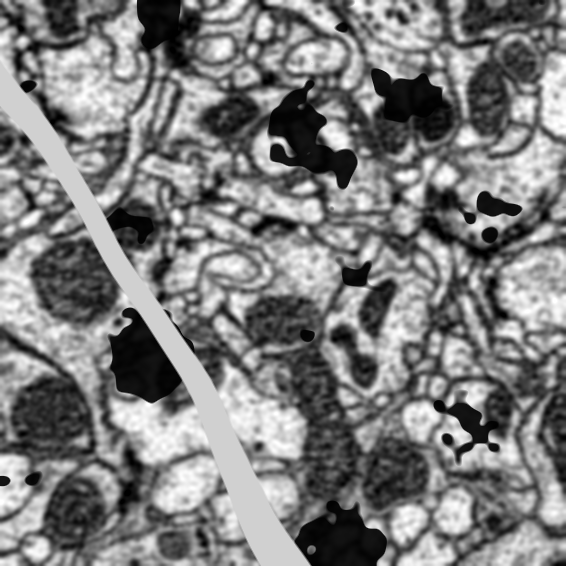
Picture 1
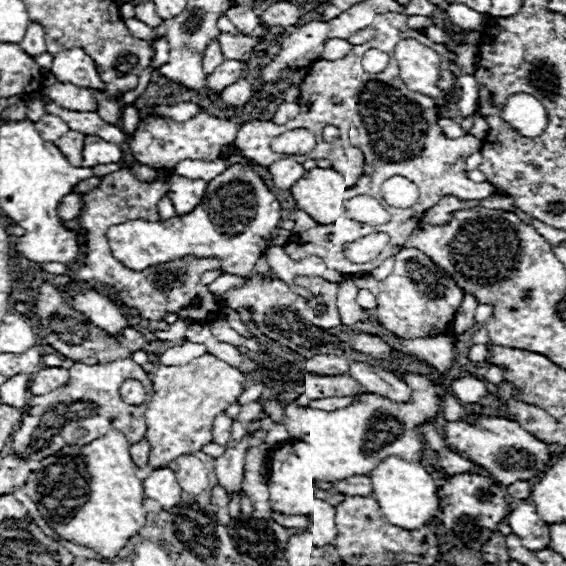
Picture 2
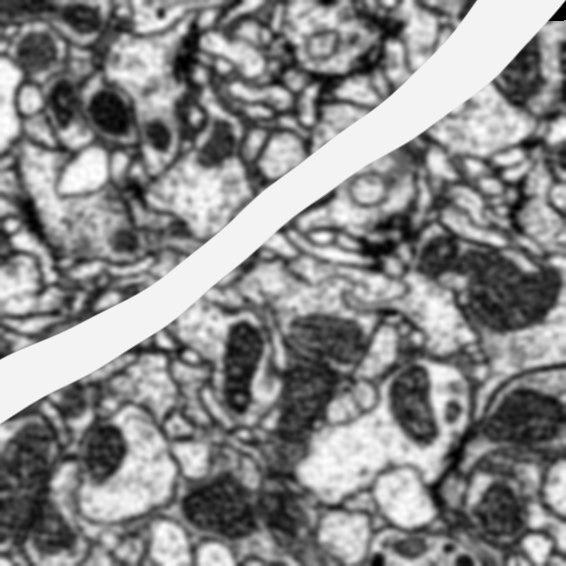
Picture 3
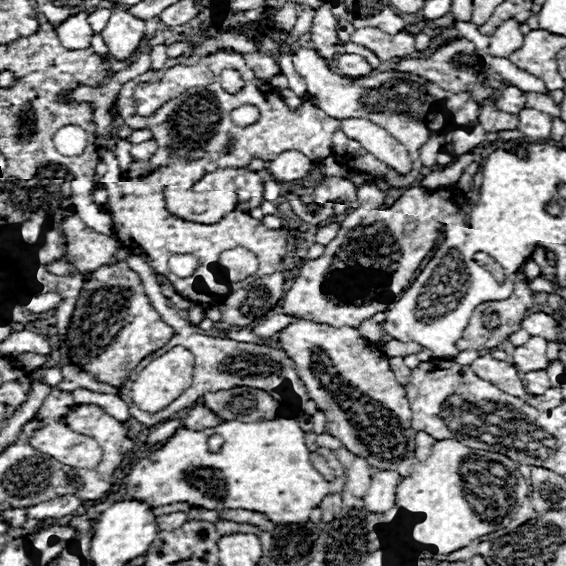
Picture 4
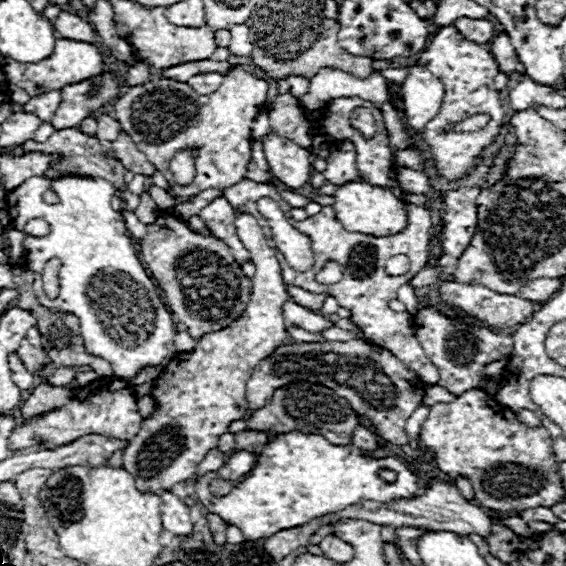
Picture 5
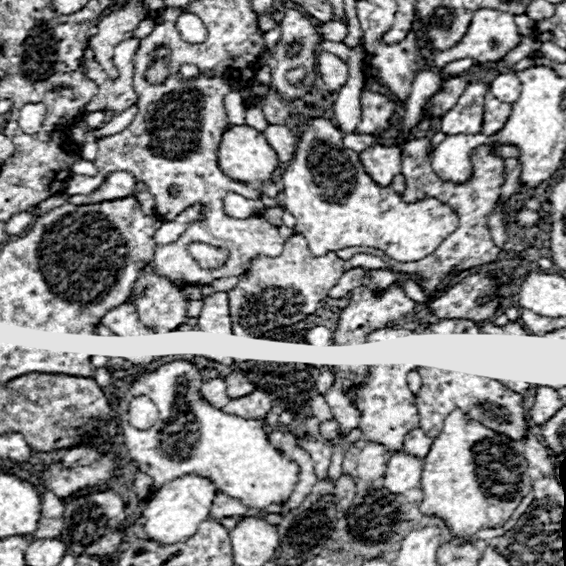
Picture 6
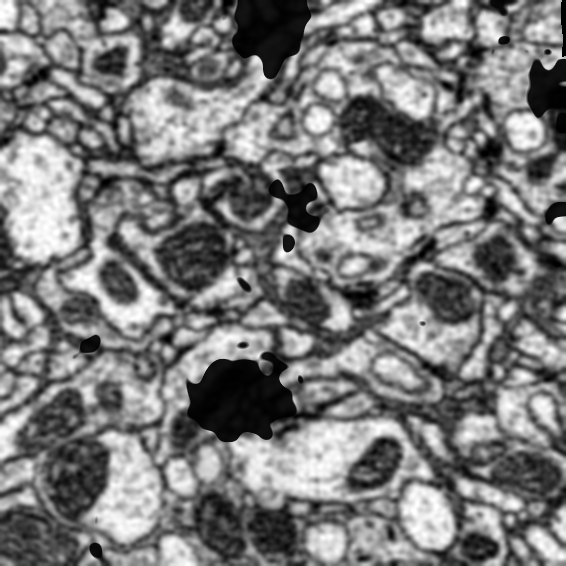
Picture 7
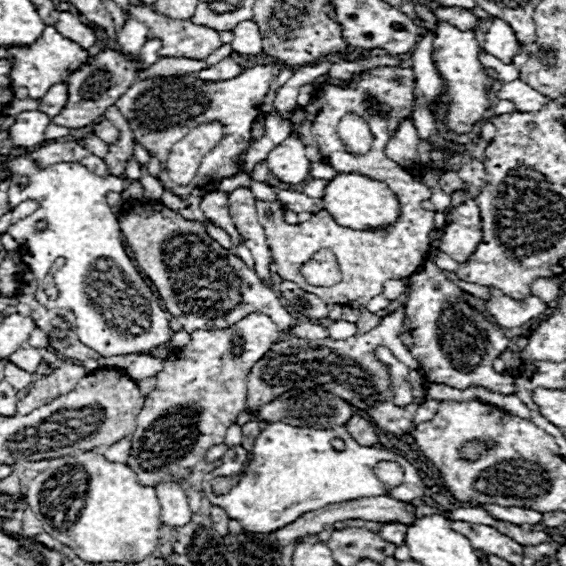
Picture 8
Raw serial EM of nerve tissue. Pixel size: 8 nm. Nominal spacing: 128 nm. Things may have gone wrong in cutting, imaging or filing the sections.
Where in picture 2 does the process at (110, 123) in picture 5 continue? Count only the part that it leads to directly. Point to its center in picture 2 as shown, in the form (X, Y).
(97, 152)

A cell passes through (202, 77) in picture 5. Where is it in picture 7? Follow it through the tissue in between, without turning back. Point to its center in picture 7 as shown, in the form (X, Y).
(210, 70)

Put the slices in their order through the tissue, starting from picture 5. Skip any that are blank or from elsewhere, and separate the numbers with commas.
5, 8, 4, 7, 2, 6, 3, 1

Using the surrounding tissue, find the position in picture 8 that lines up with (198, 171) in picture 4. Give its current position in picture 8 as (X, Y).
(380, 170)

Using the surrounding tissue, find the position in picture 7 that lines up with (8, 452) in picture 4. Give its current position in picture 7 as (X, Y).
(557, 448)

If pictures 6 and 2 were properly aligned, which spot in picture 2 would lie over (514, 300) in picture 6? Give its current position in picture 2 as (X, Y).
(49, 337)

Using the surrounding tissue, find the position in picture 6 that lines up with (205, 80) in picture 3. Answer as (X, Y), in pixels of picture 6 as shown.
(335, 71)

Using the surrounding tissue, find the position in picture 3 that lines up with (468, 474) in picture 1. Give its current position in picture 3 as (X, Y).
(142, 498)

